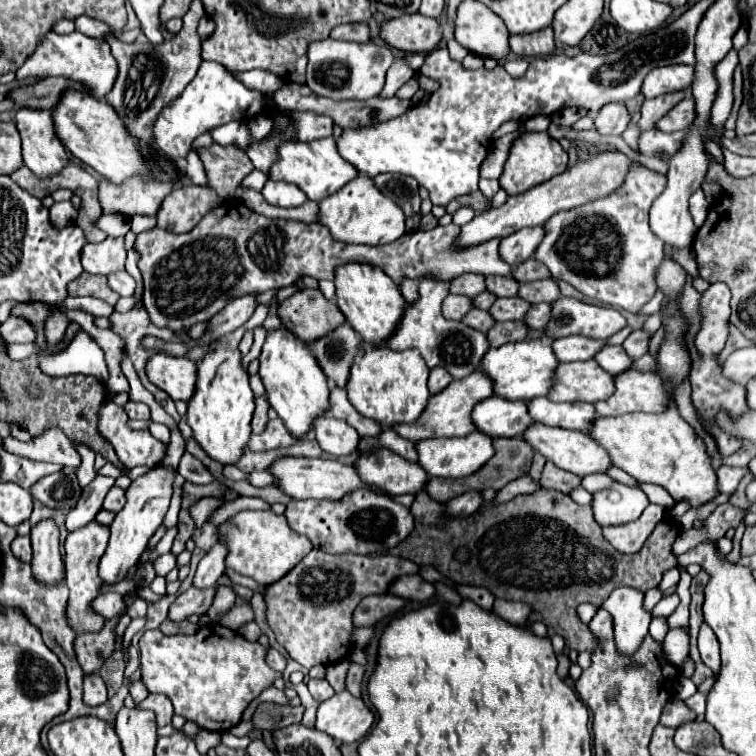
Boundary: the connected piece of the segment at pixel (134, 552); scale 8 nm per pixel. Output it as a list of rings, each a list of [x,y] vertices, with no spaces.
[[[157,465],[153,469],[149,469],[145,475],[137,477],[135,481],[131,481],[129,489],[125,491],[127,503],[125,507],[115,515],[113,523],[111,523],[111,537],[109,537],[109,545],[101,557],[99,563],[99,575],[103,581],[107,583],[119,583],[125,573],[139,563],[141,553],[145,551],[149,539],[153,537],[153,533],[157,531],[157,527],[163,523],[163,517],[169,509],[171,503],[171,495],[173,495],[173,481],[177,477],[177,469],[173,467],[165,467],[165,465]]]

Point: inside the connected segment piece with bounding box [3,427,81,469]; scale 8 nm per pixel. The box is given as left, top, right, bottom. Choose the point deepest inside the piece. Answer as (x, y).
(52, 446)

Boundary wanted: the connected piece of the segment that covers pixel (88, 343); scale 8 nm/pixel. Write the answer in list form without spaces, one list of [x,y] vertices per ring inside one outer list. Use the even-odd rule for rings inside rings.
[[[79,329],[75,333],[75,337],[63,347],[63,349],[55,349],[55,351],[43,351],[39,349],[35,343],[27,344],[11,344],[7,347],[7,355],[12,360],[23,360],[25,357],[35,357],[39,363],[39,369],[49,375],[49,377],[65,377],[65,375],[75,375],[75,373],[83,373],[83,375],[93,375],[99,381],[107,381],[109,371],[105,365],[105,357],[103,357],[103,349],[99,349],[97,341],[83,329]]]

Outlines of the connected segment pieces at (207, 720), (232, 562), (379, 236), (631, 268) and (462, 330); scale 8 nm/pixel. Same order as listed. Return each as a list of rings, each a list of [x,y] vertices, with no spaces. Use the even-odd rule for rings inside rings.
[[[209,623],[205,627],[199,627],[193,635],[187,635],[187,639],[171,639],[171,637],[155,635],[155,645],[149,645],[147,655],[143,655],[141,679],[151,693],[167,695],[177,715],[183,715],[185,719],[195,721],[201,729],[221,733],[237,725],[249,701],[253,701],[263,689],[271,687],[277,677],[281,677],[281,673],[267,667],[265,653],[267,653],[265,647],[261,647],[259,643],[247,641],[237,631],[231,631],[223,625]]]
[[[271,509],[239,511],[235,517],[227,519],[223,525],[217,527],[217,535],[219,533],[227,533],[227,569],[257,579],[257,583],[261,585],[269,585],[281,579],[311,551],[309,539],[295,533],[287,525],[285,515],[277,515]]]
[[[367,175],[355,177],[343,189],[319,203],[319,223],[329,227],[331,235],[343,243],[355,245],[385,245],[405,233],[405,217],[399,205],[379,193],[373,179]]]
[[[633,161],[621,189],[581,207],[555,213],[545,223],[547,233],[535,251],[535,259],[545,263],[557,281],[567,281],[583,295],[639,313],[657,291],[653,273],[663,259],[665,243],[649,227],[649,209],[665,187],[665,175]]]
[[[421,277],[419,279],[419,299],[415,303],[407,303],[405,305],[405,313],[395,329],[395,333],[383,341],[377,347],[387,347],[387,349],[419,349],[421,357],[425,359],[425,363],[429,367],[437,367],[443,365],[453,379],[461,379],[471,375],[483,353],[491,347],[487,341],[485,333],[479,333],[467,325],[463,325],[463,321],[451,321],[447,317],[443,317],[441,305],[443,305],[443,297],[449,295],[449,283],[451,281],[443,281],[443,279],[435,279],[435,277]]]

